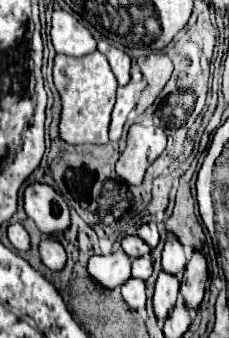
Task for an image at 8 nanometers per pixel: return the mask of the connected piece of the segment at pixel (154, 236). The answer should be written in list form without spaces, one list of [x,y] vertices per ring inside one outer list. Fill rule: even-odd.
[[[149,222],[149,224],[143,224],[139,230],[137,230],[137,236],[141,240],[145,240],[151,248],[155,248],[159,244],[159,230],[157,230],[157,224]]]

